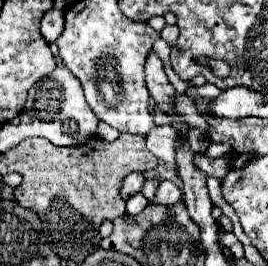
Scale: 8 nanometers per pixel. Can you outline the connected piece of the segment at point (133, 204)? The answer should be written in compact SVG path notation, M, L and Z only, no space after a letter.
M137 193L137 195L133 195L129 201L127 201L127 213L129 215L135 215L135 213L141 213L145 207L147 207L147 199L141 195L141 193Z

